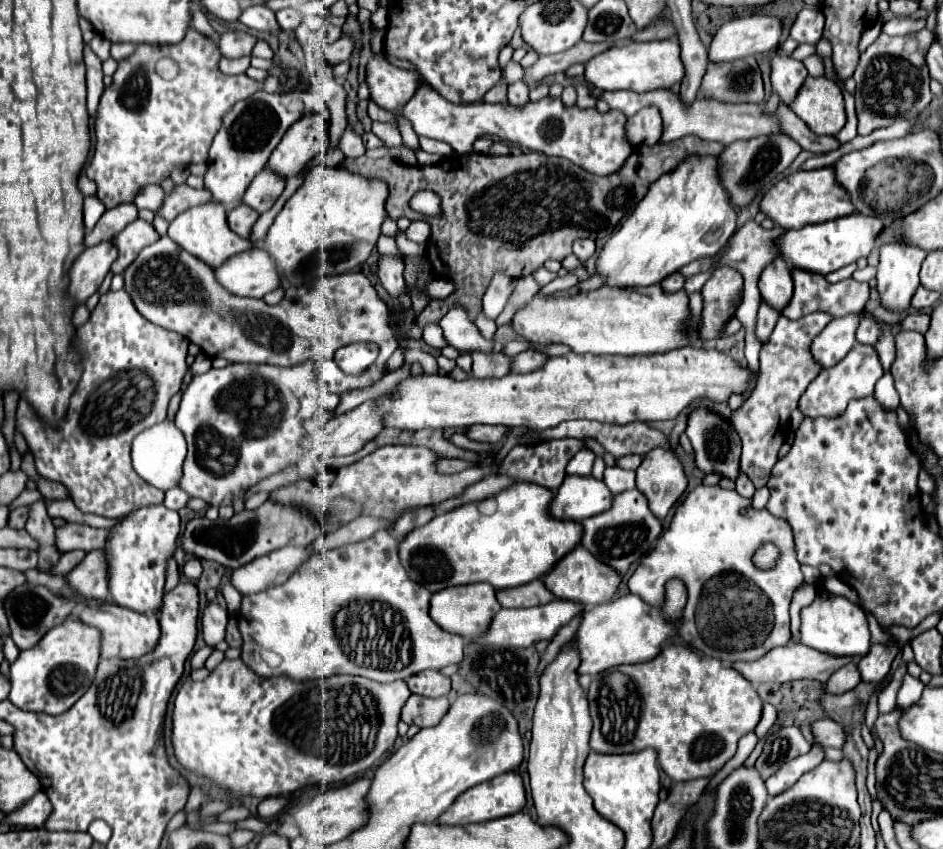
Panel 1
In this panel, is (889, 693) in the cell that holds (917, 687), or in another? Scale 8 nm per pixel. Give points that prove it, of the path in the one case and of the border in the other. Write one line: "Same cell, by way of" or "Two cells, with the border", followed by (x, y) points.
Two cells, with the border (897, 706), (898, 691), (901, 687), (903, 678), (907, 673)

